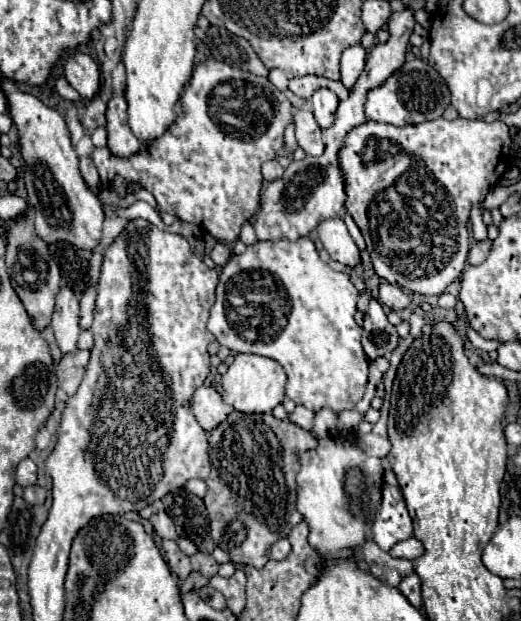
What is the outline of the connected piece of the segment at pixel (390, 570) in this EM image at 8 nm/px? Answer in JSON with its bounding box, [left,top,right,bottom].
[361,541,413,587]

